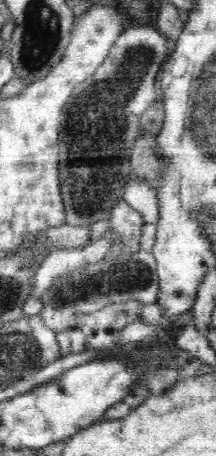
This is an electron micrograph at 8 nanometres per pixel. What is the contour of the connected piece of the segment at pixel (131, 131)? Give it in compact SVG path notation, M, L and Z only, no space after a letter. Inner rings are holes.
M128 24L115 40L108 56L92 77L75 86L60 113L59 130L59 191L65 210L65 221L71 226L89 226L110 219L117 199L124 193L127 177L132 177L131 150L140 135L139 118L157 100L155 77L169 53L169 40L151 24Z

